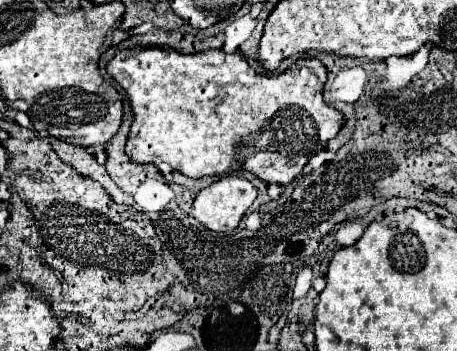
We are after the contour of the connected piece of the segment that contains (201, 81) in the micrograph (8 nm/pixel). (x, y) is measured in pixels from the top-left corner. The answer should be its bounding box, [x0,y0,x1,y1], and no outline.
[106,48,344,184]

